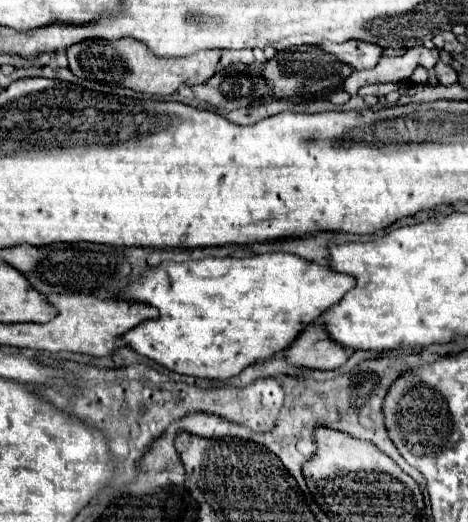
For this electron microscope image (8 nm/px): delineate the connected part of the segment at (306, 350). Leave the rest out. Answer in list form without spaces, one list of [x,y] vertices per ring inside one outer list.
[[[320,322],[308,326],[286,350],[288,362],[318,370],[336,370],[348,360],[344,346],[334,342]]]

